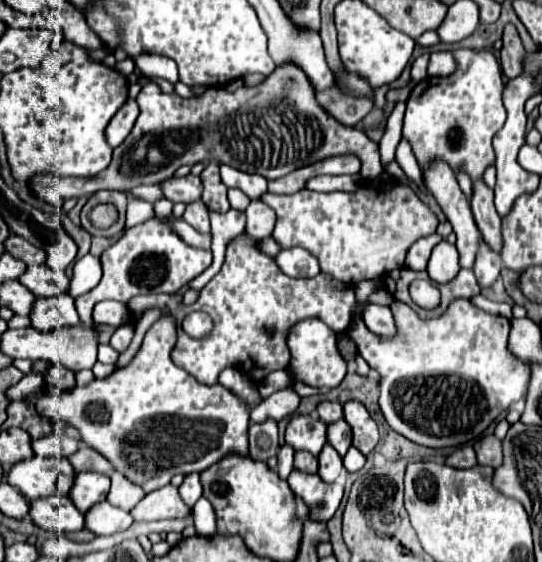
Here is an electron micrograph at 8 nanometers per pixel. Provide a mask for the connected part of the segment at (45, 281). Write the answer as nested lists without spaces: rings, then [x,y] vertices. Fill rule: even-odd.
[[[46,264],[28,266],[26,272],[18,278],[18,282],[24,284],[34,296],[56,296],[68,292],[68,284],[70,284],[64,272],[56,274]]]

